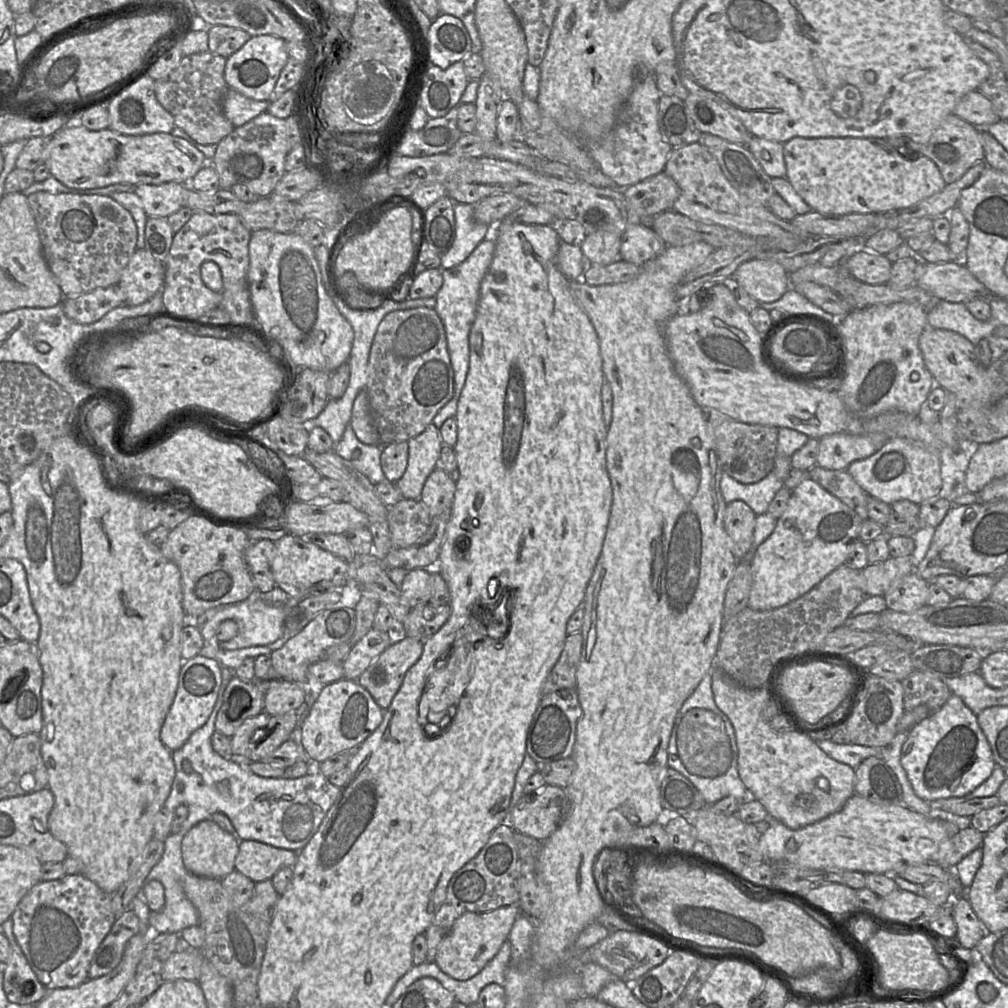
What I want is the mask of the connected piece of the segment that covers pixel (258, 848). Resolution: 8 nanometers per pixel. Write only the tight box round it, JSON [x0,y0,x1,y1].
[235,840,297,883]

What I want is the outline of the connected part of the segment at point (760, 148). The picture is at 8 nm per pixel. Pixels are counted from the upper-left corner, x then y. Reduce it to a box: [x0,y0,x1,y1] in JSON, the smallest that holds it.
[747,137,786,178]

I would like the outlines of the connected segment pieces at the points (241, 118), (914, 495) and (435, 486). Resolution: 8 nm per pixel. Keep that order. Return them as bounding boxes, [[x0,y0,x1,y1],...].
[[222,88,269,128],[846,438,942,506],[420,467,456,518]]

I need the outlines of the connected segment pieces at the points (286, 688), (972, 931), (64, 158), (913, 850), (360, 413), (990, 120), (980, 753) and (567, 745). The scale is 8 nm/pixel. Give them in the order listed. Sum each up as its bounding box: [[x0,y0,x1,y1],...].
[[263,680,305,716],[950,896,987,949],[44,126,208,189],[759,794,969,875],[349,386,380,445],[953,90,1000,128],[900,694,996,802],[526,689,582,765]]

